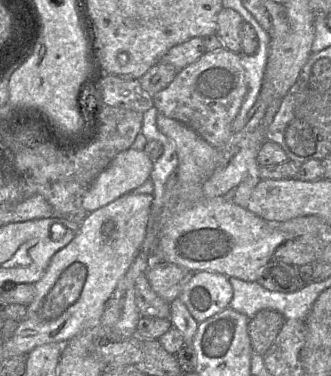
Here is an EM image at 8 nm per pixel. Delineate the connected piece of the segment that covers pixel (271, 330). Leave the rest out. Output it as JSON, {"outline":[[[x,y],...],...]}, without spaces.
{"outline":[[[264,309],[248,321],[248,334],[252,351],[264,355],[279,334],[285,318],[277,311]]]}

